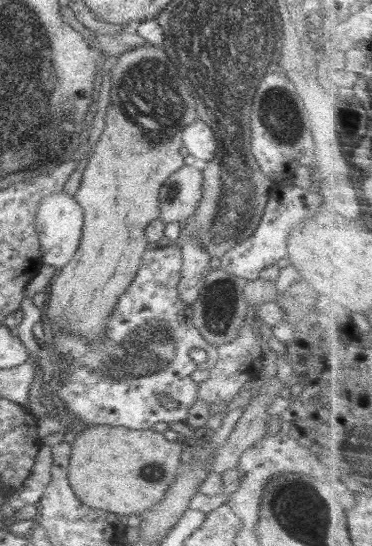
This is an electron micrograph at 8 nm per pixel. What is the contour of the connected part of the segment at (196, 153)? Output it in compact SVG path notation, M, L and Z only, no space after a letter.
M199 119L192 121L182 131L181 141L189 154L197 159L199 165L212 161L218 151L218 144L216 144L212 129Z

